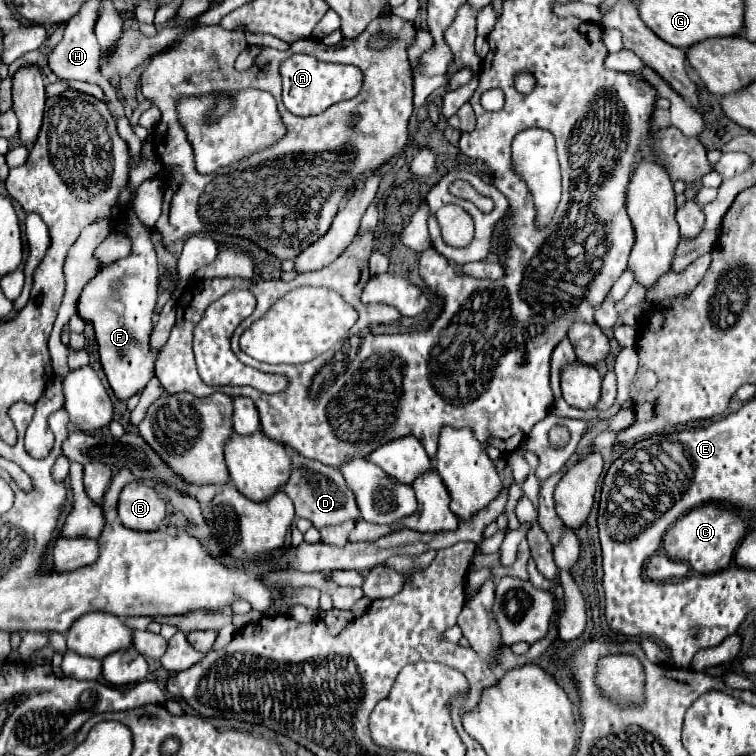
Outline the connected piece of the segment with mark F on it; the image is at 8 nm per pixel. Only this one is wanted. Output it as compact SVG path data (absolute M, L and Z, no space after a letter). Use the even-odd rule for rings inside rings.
M132 210L124 212L124 216L116 220L114 230L126 234L132 240L132 252L122 260L102 266L96 276L84 286L76 308L78 316L94 326L100 362L116 398L128 400L154 376L154 360L158 354L150 352L148 340L154 328L152 316L156 310L160 272L156 250L150 238L152 230L144 226Z

